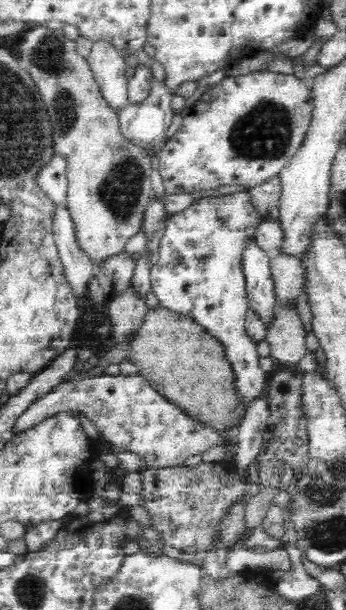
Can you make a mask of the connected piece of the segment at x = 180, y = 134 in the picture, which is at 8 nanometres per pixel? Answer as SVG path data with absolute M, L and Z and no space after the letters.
M268 69L245 76L225 77L207 88L181 120L181 128L159 153L160 174L167 194L199 192L219 186L242 184L247 189L278 176L305 139L312 115L309 85L294 74L277 74Z

